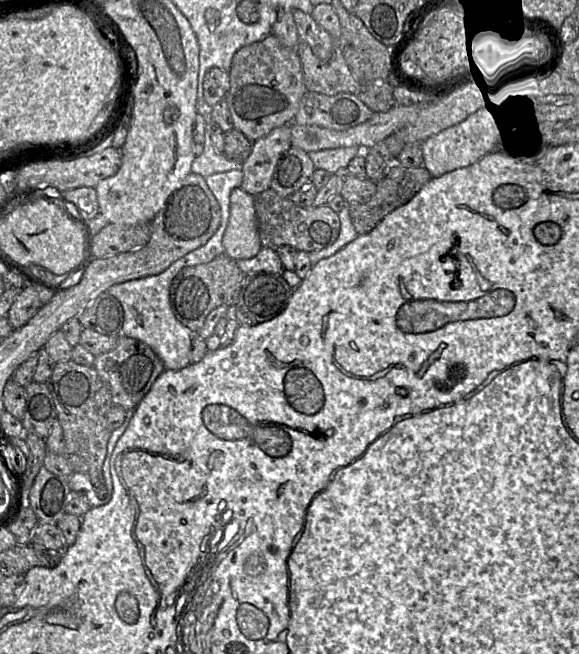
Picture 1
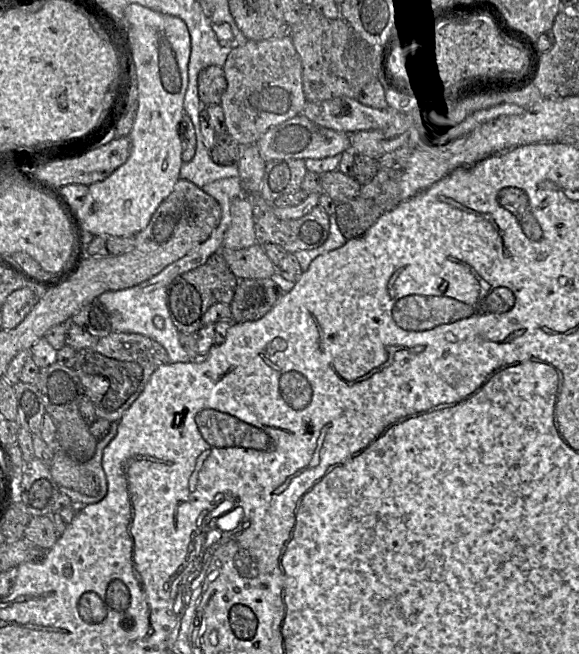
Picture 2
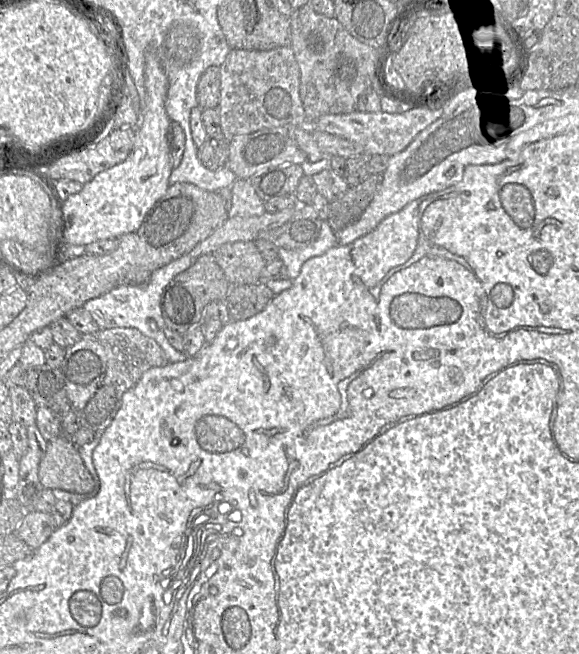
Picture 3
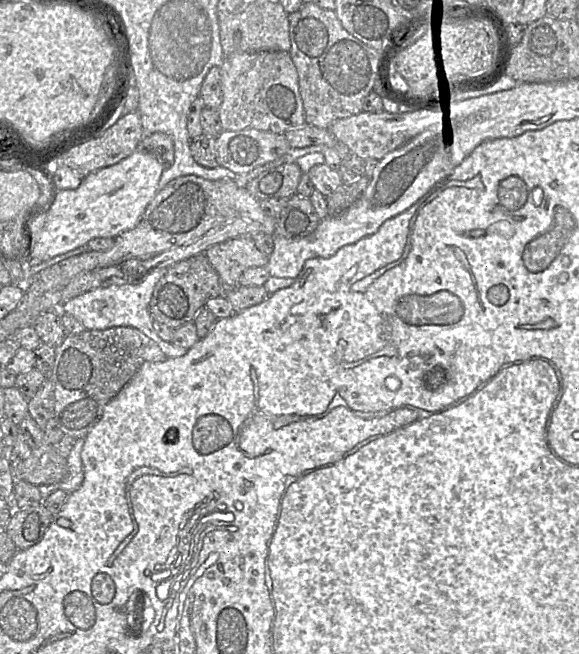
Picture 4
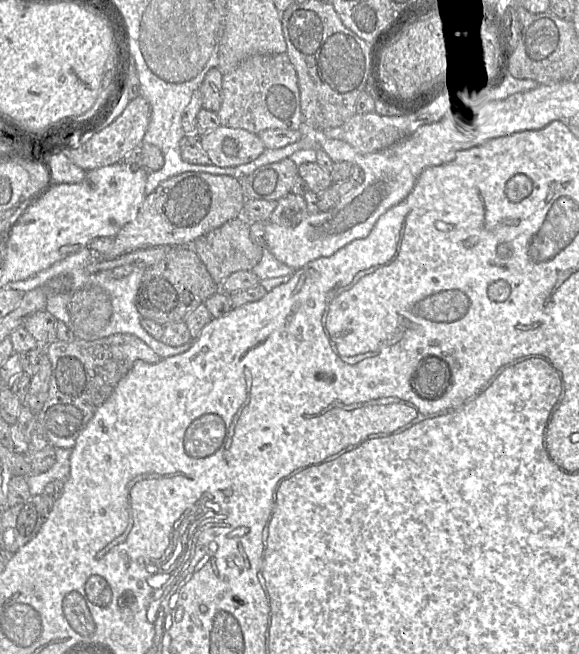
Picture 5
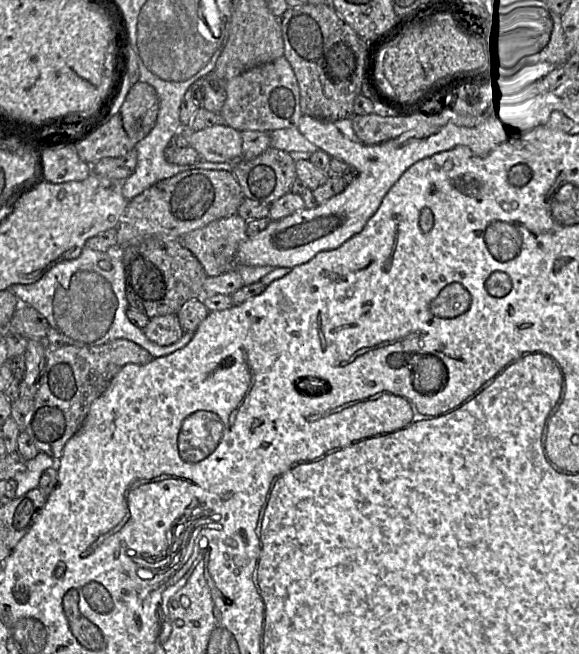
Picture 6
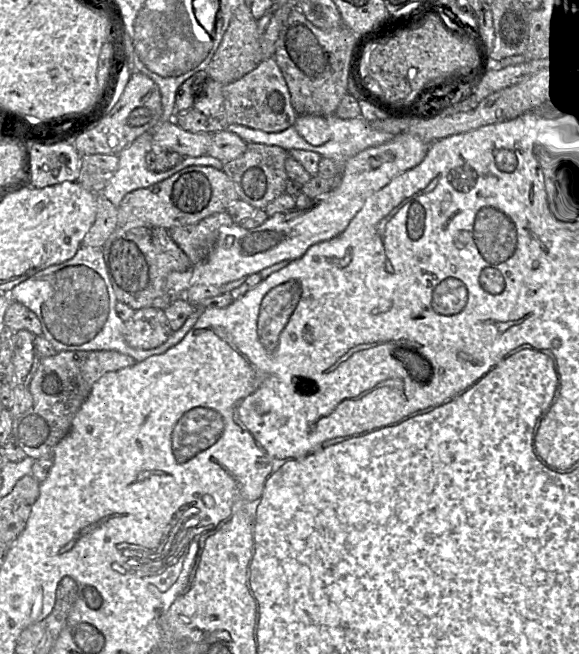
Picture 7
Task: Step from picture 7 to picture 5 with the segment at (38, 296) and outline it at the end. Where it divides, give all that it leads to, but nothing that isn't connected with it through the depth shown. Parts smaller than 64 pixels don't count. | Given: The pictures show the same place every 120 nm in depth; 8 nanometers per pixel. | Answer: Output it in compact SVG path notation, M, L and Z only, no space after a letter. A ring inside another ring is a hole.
M88 247L65 257L45 270L20 281L9 283L4 288L26 293L42 286L56 277L68 277L69 289L50 297L45 311L58 321L64 322L74 334L74 339L95 341L114 334L131 334L147 344L161 359L181 354L192 346L192 341L173 347L153 338L141 326L142 316L136 307L136 296L144 271L150 266L125 266L115 270L87 271L87 266L95 260L95 253Z

